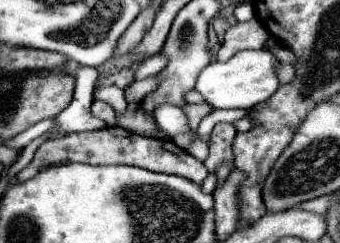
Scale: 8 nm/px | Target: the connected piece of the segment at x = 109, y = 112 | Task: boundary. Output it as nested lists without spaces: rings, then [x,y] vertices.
[[[94,101],[92,103],[92,115],[106,121],[106,125],[114,125],[114,109],[106,101]]]

